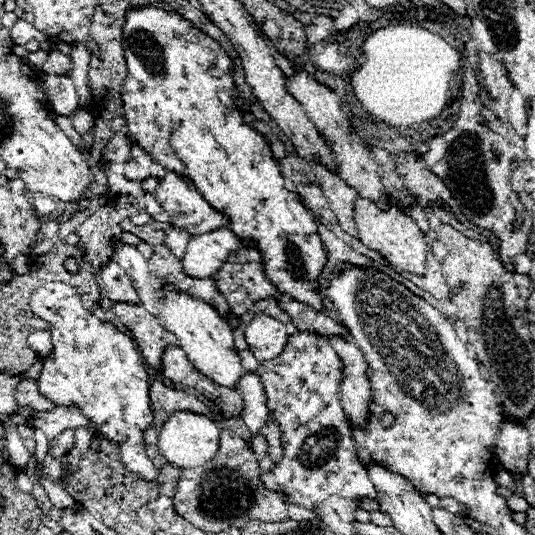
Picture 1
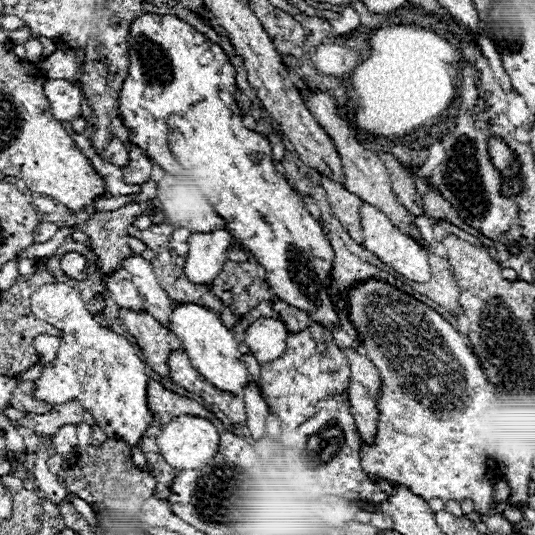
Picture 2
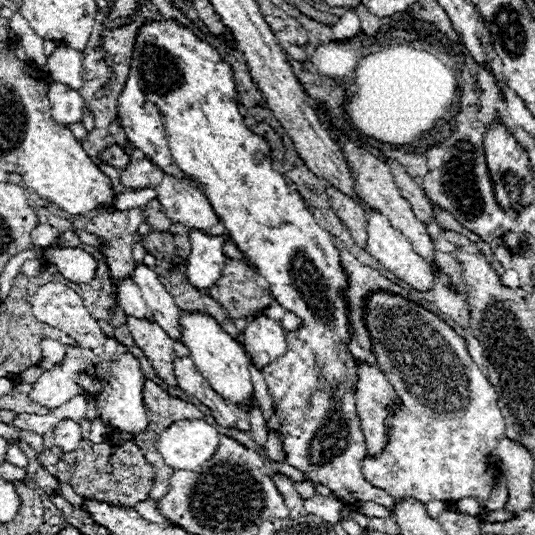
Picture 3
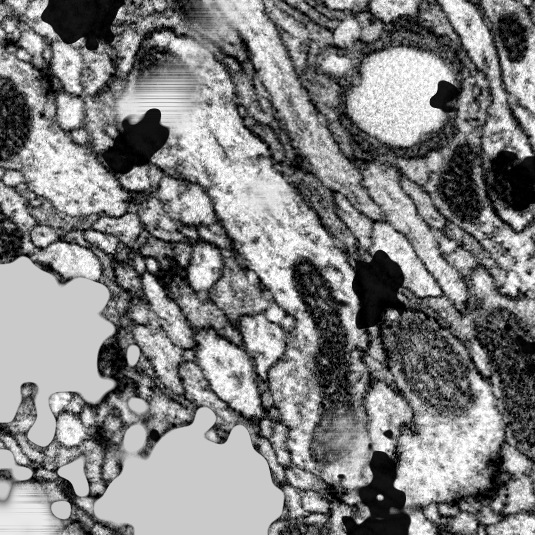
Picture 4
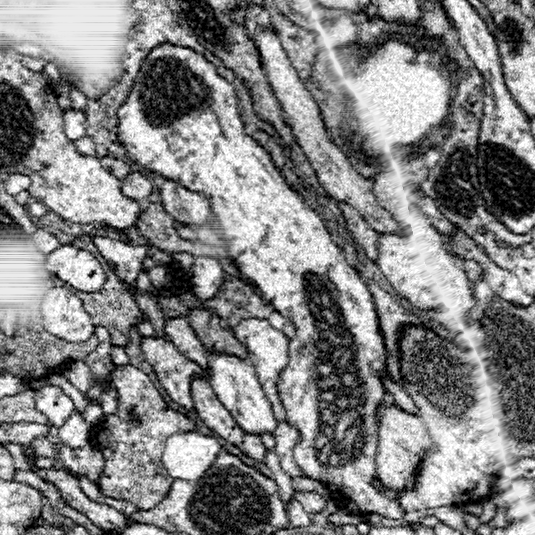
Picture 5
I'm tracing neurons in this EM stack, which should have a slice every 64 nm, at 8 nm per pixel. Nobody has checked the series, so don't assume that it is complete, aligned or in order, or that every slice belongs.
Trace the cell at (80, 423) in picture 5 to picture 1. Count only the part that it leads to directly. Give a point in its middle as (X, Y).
(60, 446)

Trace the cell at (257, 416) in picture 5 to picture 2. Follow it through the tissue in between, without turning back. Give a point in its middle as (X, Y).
(212, 348)

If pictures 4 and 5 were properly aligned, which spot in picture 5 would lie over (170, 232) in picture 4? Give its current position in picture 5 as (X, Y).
(172, 238)

